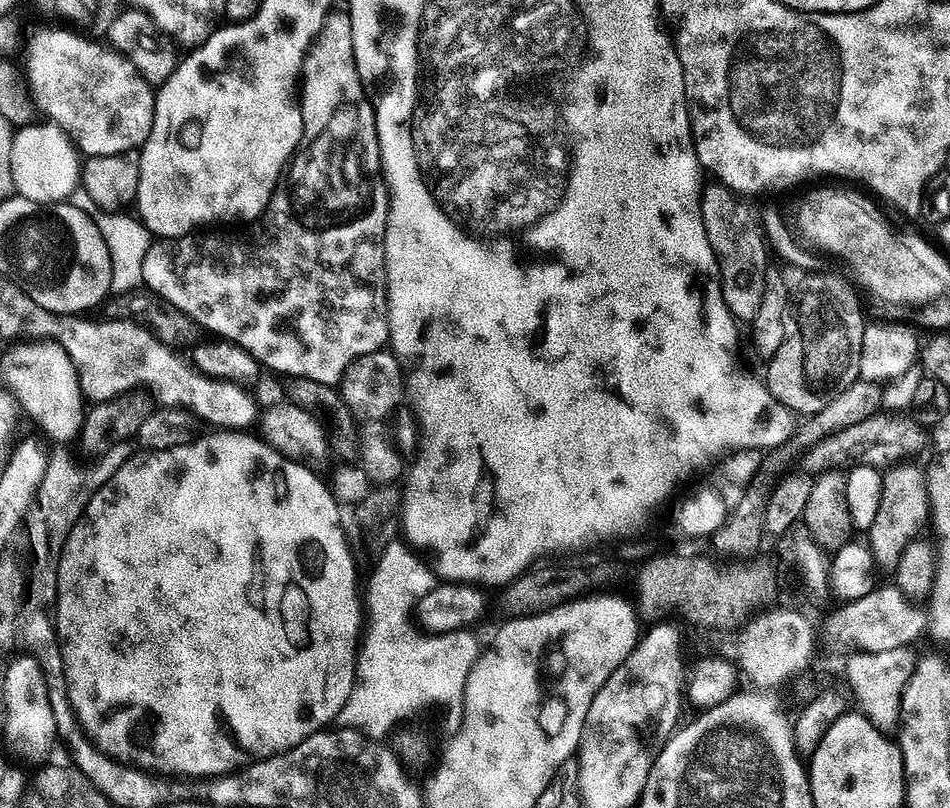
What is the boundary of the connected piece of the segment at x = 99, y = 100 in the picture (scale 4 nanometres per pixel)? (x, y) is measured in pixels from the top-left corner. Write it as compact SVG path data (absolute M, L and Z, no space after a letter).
M61 29L40 32L32 38L26 67L31 99L71 136L85 157L123 156L143 148L156 110L153 85L142 78L123 51Z

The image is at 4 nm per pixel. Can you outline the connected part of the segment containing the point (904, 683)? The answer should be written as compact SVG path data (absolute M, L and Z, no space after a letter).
M892 645L886 650L855 656L844 669L845 683L854 704L856 700L860 708L859 713L875 730L884 734L888 734L891 729L893 731L901 721L900 712L904 691L908 687L909 679L918 661L917 653L915 655L906 645Z

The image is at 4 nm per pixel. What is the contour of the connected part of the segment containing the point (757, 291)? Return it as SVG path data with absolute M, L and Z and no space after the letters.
M719 182L705 183L700 193L700 209L702 222L706 226L706 238L714 254L716 264L720 268L720 285L722 298L737 321L750 322L758 312L762 303L767 274L770 271L768 256L770 249L765 241L761 227L756 226L752 212L743 204L737 193Z

